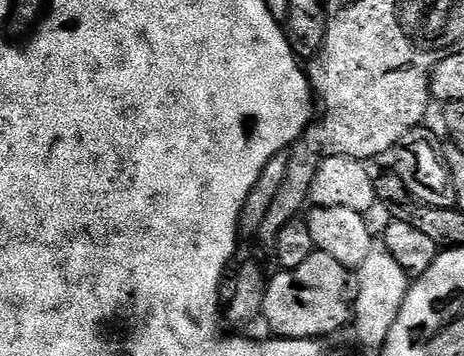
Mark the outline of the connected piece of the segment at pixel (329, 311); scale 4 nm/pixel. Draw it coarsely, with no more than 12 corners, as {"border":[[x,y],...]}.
{"border":[[314,249],[265,283],[263,322],[281,340],[350,325],[351,274]]}

